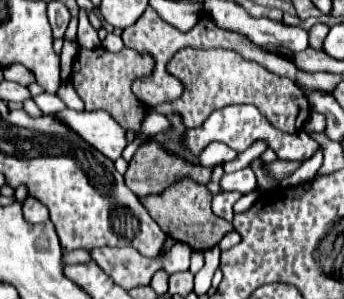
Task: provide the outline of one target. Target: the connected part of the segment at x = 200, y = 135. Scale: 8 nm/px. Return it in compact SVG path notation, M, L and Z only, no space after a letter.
M230 105L214 111L200 127L186 129L184 147L198 157L208 143L220 141L234 151L246 151L246 119L266 119L254 105Z

